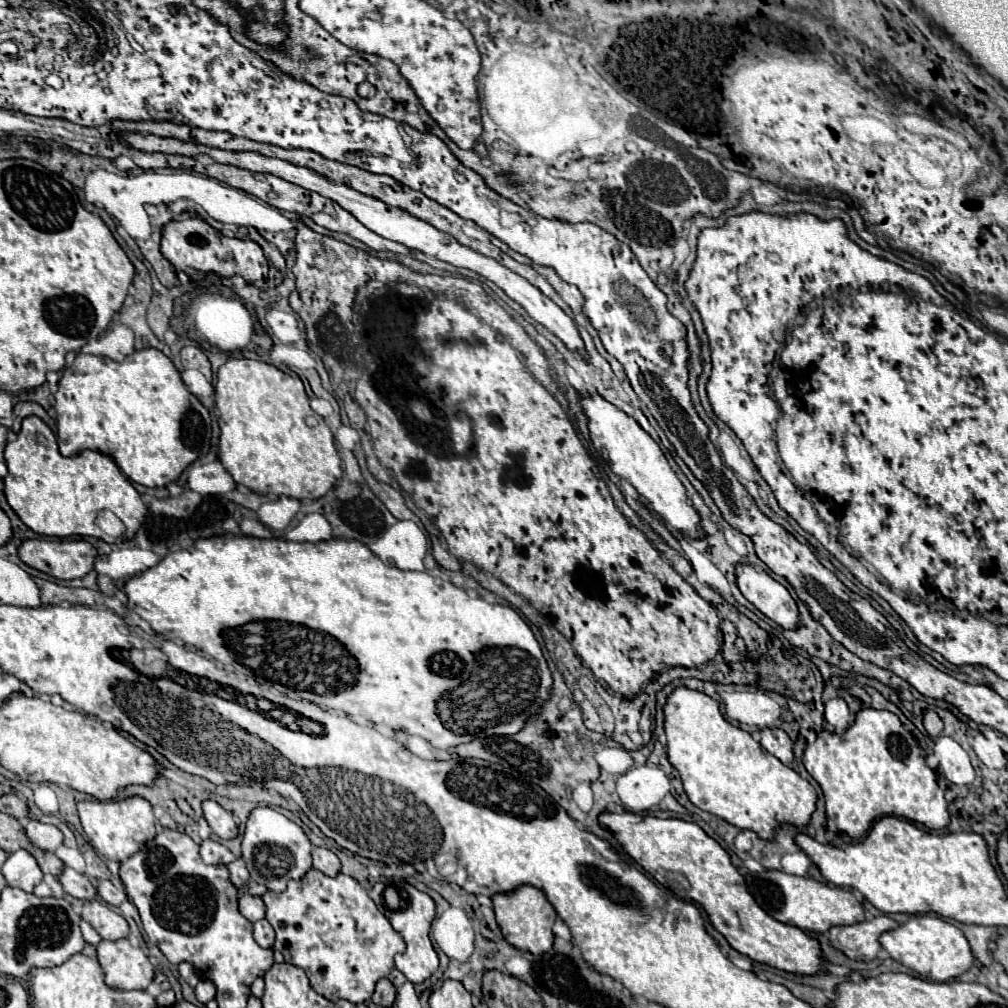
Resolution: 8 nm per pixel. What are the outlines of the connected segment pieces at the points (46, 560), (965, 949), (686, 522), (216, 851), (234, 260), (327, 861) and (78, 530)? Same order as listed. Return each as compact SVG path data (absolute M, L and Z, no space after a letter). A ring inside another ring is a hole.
M25 540L17 554L29 568L57 580L73 580L93 570L95 548L87 540Z
M927 914L911 916L905 924L883 932L879 944L895 962L911 968L919 976L925 976L933 982L953 980L963 972L967 972L973 964L973 954L963 932L937 916L927 916Z
M599 394L581 398L581 406L585 414L589 416L589 432L593 446L597 452L605 458L605 462L611 466L611 470L635 486L641 498L647 502L647 510L667 528L681 536L689 536L693 540L703 540L705 532L701 528L701 516L697 510L687 504L687 490L669 466L663 450L657 446L657 442L625 412L617 410L613 404L603 400Z
M203 840L203 844L201 844L201 860L205 864L221 864L221 866L227 866L227 864L231 864L235 860L235 856L223 844L213 842L213 840Z
M189 218L189 220L173 220L163 228L161 238L161 254L173 264L175 270L187 270L195 268L201 272L215 272L223 278L231 278L235 274L243 276L249 284L257 280L267 278L267 258L259 244L251 240L239 240L239 238L227 238L225 234L217 232L213 226L209 226L201 218Z
M313 848L313 868L321 870L327 876L337 876L341 870L339 858L327 848Z
M37 416L23 420L17 440L9 442L5 448L5 462L9 468L9 474L3 480L7 502L37 534L55 538L93 536L109 540L95 526L95 518L101 510L111 510L123 520L127 526L127 540L131 540L147 518L147 504L111 456L93 450L85 450L73 458L61 456L55 434Z

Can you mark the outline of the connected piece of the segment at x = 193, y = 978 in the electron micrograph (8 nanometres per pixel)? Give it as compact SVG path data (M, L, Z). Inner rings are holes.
M181 962L181 964L179 964L179 974L181 974L181 978L183 978L189 986L197 986L199 976L197 976L195 966L191 966L191 964L187 964L187 962Z

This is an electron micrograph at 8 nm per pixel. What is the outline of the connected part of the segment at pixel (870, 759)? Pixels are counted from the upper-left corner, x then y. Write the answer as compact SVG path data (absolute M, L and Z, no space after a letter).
M863 708L857 712L855 722L841 734L823 730L817 740L805 748L803 764L817 780L825 799L826 815L837 822L837 828L851 838L861 838L871 828L871 822L881 816L897 816L909 822L925 824L931 830L941 830L949 824L949 810L943 790L937 786L935 772L925 764L925 754L917 740L903 728L901 720L889 710Z

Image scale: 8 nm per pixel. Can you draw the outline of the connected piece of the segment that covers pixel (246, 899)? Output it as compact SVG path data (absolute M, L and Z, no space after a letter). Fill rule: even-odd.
M243 894L239 896L239 912L251 920L251 922L257 922L261 918L265 918L265 904L261 898L257 896L249 896L249 894Z

